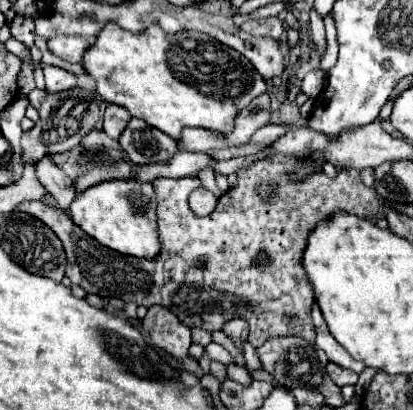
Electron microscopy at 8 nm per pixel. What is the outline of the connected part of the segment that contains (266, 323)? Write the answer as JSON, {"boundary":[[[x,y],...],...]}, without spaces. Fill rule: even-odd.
{"boundary":[[[274,156],[274,158],[264,158],[246,170],[240,170],[238,186],[228,190],[218,200],[216,210],[204,218],[196,216],[190,210],[188,203],[190,193],[201,187],[198,177],[155,179],[162,252],[154,260],[122,256],[118,252],[104,248],[94,238],[90,238],[82,228],[78,228],[68,214],[64,214],[58,208],[50,208],[42,202],[24,202],[16,210],[32,214],[34,218],[42,220],[46,226],[52,228],[52,232],[62,240],[68,256],[66,276],[72,280],[72,284],[80,284],[88,294],[96,294],[102,298],[114,296],[114,298],[122,298],[124,302],[134,300],[136,304],[142,304],[146,308],[160,304],[170,308],[188,328],[200,326],[208,332],[222,330],[224,322],[232,318],[244,318],[250,324],[250,344],[254,348],[260,348],[264,340],[276,336],[300,336],[304,340],[314,342],[316,332],[310,318],[314,292],[312,286],[308,284],[308,276],[302,266],[302,254],[308,244],[308,234],[322,220],[328,220],[336,212],[348,212],[360,218],[372,218],[378,214],[382,202],[376,194],[376,188],[366,186],[360,180],[360,172],[356,168],[344,168],[344,172],[340,172],[336,178],[328,178],[324,172],[314,172],[302,182],[292,182],[286,172],[292,170],[296,164],[298,160],[292,156]],[[262,182],[276,182],[280,188],[270,202],[262,202],[256,196],[256,186]]]}

